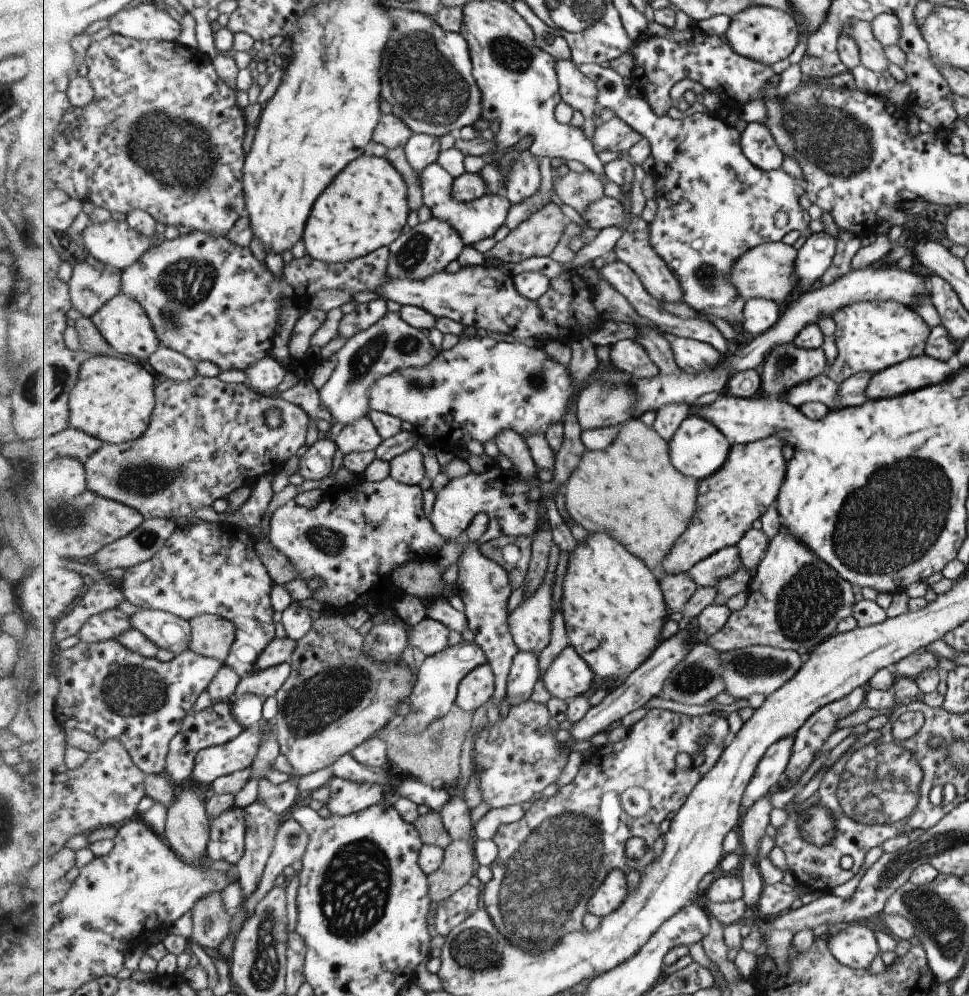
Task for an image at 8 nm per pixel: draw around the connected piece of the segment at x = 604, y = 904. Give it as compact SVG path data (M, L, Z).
M611 870L601 888L593 894L589 900L587 910L590 914L599 917L613 915L621 904L625 903L625 898L629 896L629 886L627 886L627 874L623 870Z

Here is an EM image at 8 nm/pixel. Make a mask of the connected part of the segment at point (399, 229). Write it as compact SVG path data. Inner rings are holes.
M369 153L354 160L325 189L325 196L316 200L312 215L306 224L304 239L308 253L314 259L330 263L347 263L371 255L383 247L390 247L407 229L407 218L411 214L408 184L401 171L386 156L377 157Z

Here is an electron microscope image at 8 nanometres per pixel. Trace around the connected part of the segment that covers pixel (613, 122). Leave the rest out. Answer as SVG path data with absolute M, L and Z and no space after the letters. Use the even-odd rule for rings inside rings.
M615 117L594 128L591 142L597 152L624 152L631 150L643 137L626 120Z

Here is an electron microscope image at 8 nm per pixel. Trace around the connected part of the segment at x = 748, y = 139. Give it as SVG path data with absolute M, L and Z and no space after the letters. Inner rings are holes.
M764 122L748 123L742 132L741 144L745 156L761 170L772 171L784 166L784 149L777 144Z

